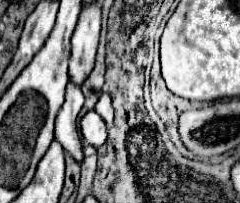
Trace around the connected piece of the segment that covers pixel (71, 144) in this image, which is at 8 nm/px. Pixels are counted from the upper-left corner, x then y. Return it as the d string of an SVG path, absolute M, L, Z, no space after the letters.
M73 81L67 83L65 103L57 115L55 123L55 141L61 143L63 151L67 151L79 165L83 163L83 145L79 139L79 111L85 103L85 97L81 93L81 85L75 85Z

